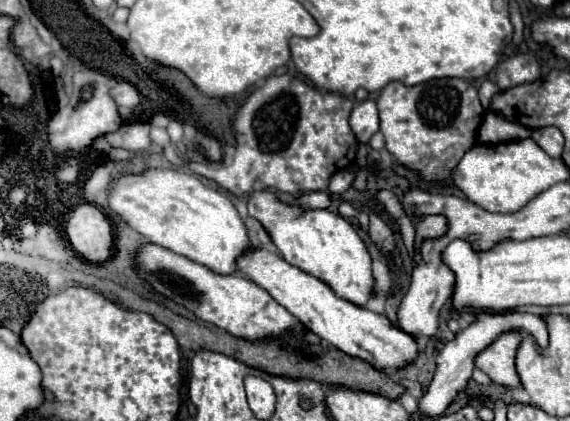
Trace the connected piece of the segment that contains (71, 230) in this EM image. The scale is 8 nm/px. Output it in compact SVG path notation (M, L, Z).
M80 204L64 214L66 236L72 248L92 264L102 264L114 254L114 232L108 218L90 204Z

